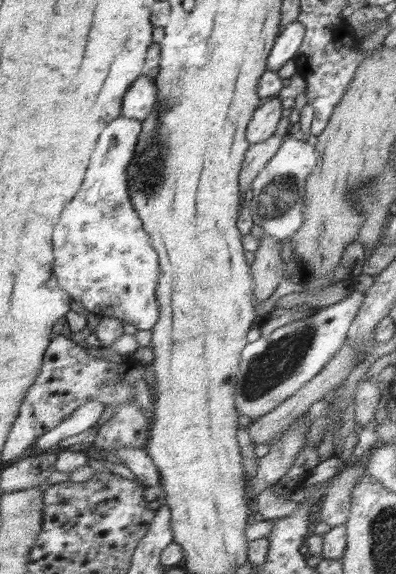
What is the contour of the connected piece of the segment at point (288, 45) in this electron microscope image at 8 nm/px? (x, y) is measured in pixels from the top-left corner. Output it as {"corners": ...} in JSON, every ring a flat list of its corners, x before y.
{"corners":[[297,21,282,26,275,44,269,53,266,68,279,71,291,59,296,59,299,47,304,39,305,27]]}

